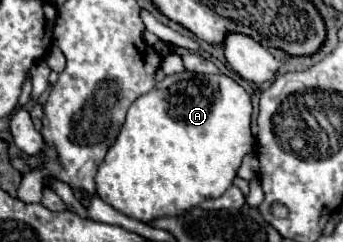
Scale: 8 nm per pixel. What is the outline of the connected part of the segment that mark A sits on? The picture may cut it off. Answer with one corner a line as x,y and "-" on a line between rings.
186,70
166,76
154,86
154,90
140,96
130,106
114,146
98,166
96,194
118,212
142,222
176,216
178,212
186,212
186,208
198,206
202,198
218,198
226,188
230,188
242,158
254,148
250,122
250,94
232,78
224,74
194,74

